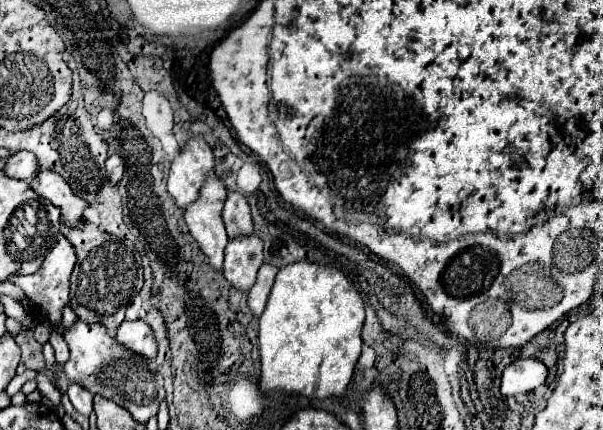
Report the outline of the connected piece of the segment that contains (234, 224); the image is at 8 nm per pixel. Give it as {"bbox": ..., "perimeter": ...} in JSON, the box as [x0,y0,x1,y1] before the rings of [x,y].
{"bbox":[223,192,253,238],"perimeter":[[[239,192],[227,194],[227,202],[225,202],[225,208],[223,208],[223,222],[225,222],[229,238],[253,234],[251,208],[249,208],[247,198],[243,194],[239,194]]]}

